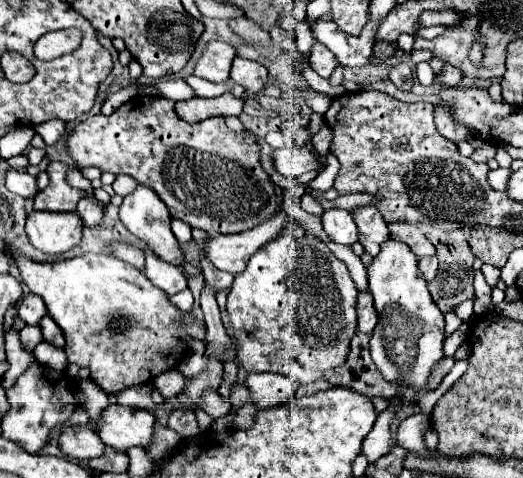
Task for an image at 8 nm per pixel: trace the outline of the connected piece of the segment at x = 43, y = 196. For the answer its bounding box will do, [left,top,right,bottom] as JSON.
[34,161,84,211]

